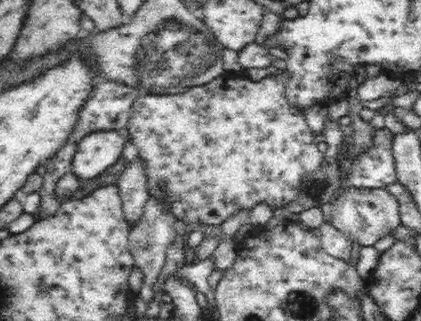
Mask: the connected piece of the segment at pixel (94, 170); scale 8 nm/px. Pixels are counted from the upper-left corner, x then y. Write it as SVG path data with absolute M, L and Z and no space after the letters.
M96 131L87 134L78 145L72 162L72 172L81 180L90 180L118 162L125 138L119 131Z

